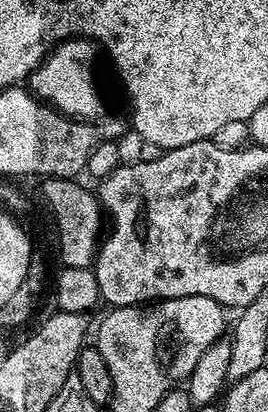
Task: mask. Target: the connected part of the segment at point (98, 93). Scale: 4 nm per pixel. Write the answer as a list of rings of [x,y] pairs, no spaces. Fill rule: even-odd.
[[[86,38],[67,40],[57,45],[43,64],[30,75],[29,91],[70,118],[96,120],[106,108],[102,62],[101,49],[93,41]]]

